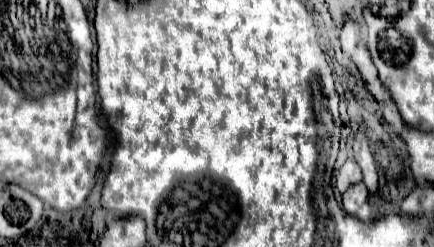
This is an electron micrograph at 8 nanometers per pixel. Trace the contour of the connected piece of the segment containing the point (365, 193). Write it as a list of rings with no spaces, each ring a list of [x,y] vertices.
[[[363,182],[359,184],[353,184],[345,194],[343,194],[343,208],[347,214],[357,214],[357,210],[367,202],[369,198],[369,190]]]

